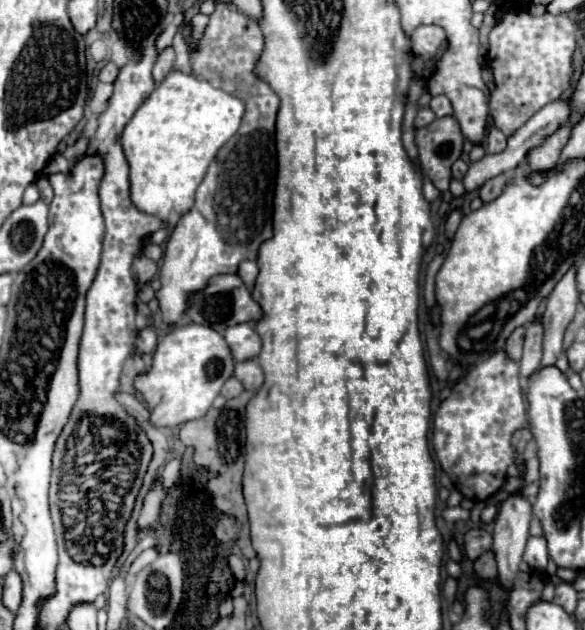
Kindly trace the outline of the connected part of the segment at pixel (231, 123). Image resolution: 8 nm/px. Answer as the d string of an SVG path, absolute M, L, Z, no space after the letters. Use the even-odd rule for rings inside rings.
M170 71L134 113L122 133L122 149L130 165L130 199L142 213L170 221L188 213L194 193L220 147L238 131L244 101L200 81Z

